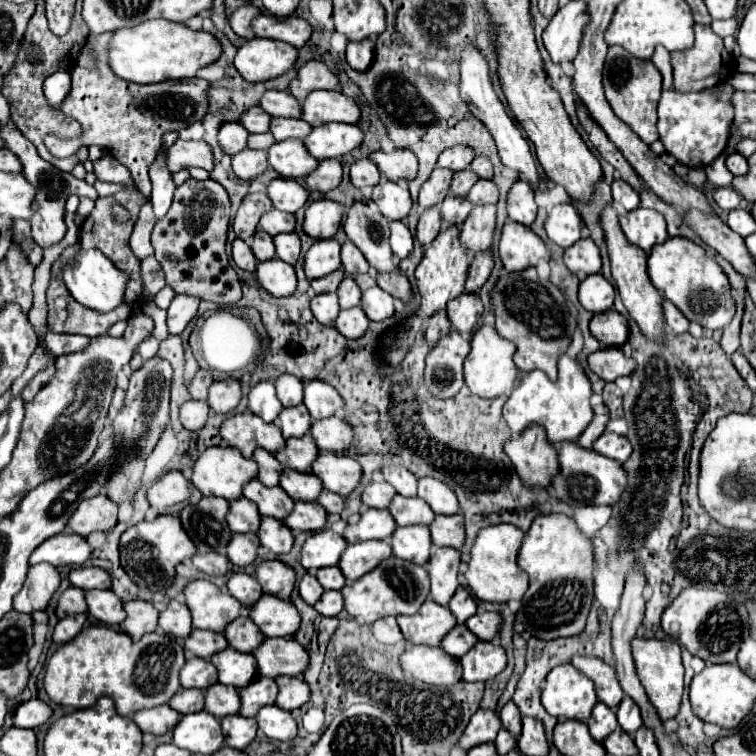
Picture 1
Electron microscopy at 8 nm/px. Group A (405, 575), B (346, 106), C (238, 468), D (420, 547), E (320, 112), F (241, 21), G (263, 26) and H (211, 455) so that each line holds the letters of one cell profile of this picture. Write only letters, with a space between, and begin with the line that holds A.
A
B E
C H
D
F
G

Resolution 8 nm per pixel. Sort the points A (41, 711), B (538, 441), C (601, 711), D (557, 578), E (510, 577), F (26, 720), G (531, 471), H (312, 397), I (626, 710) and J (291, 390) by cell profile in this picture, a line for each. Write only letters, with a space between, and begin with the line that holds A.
A F
B G
C
D
E
H
I
J

